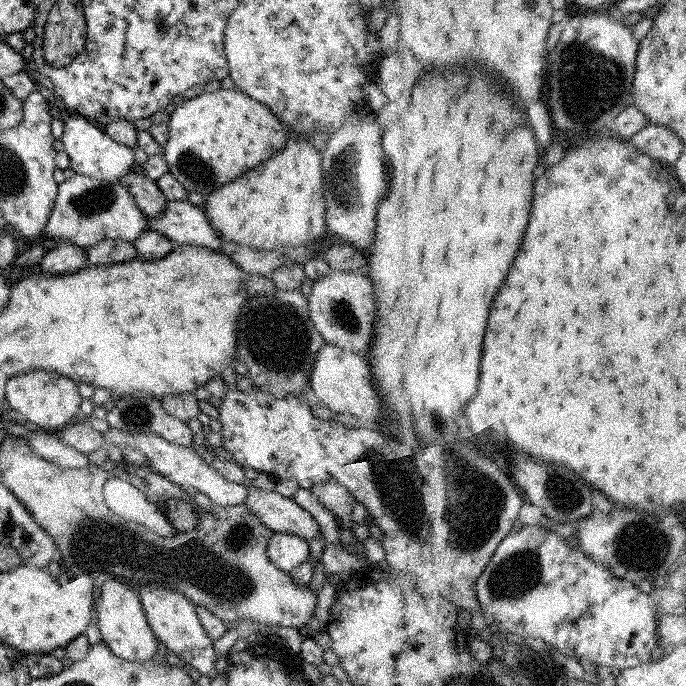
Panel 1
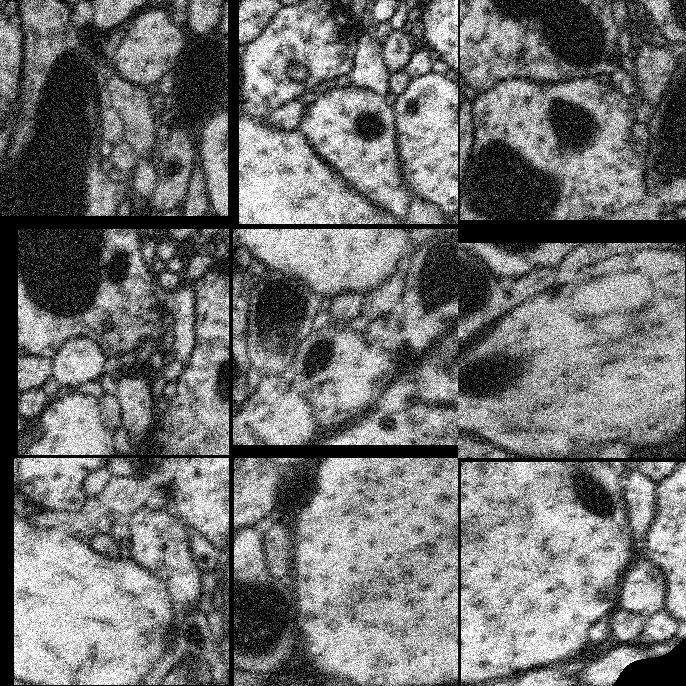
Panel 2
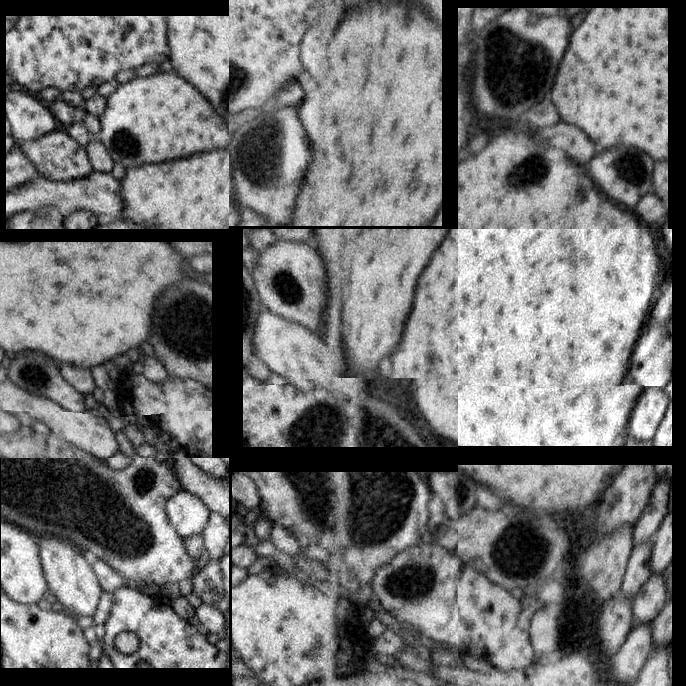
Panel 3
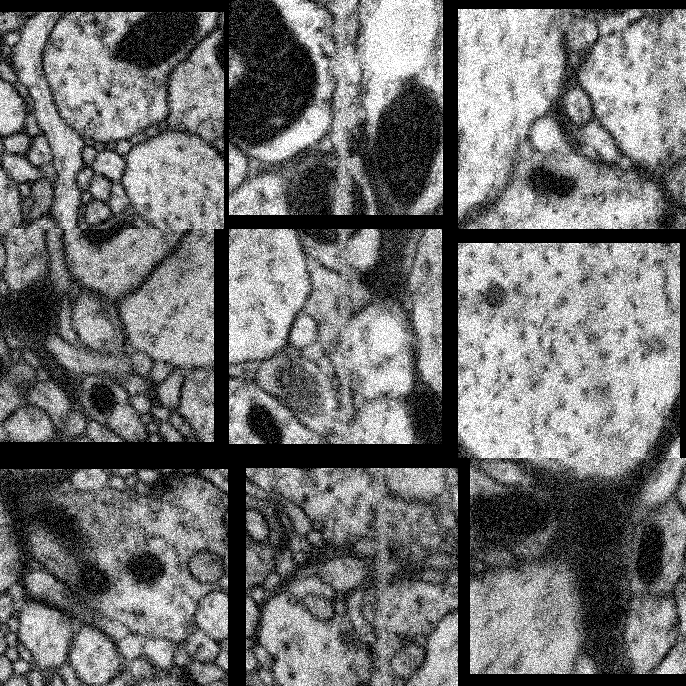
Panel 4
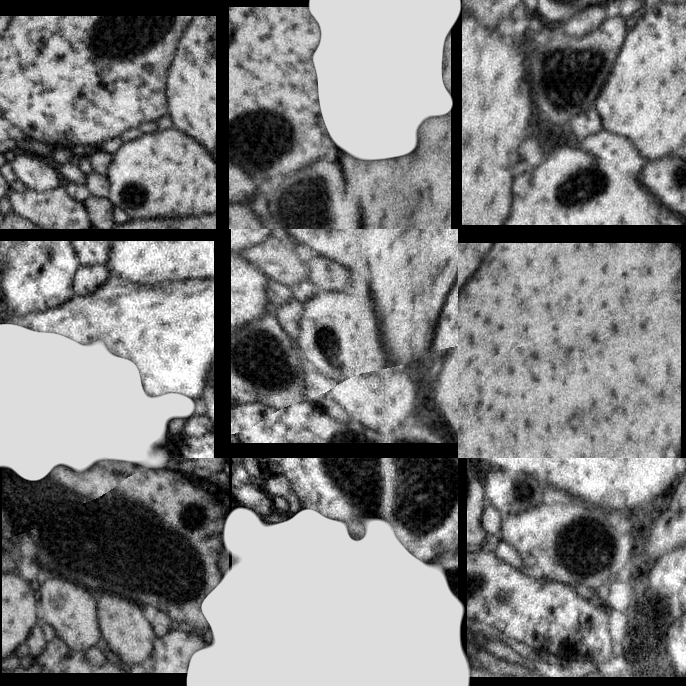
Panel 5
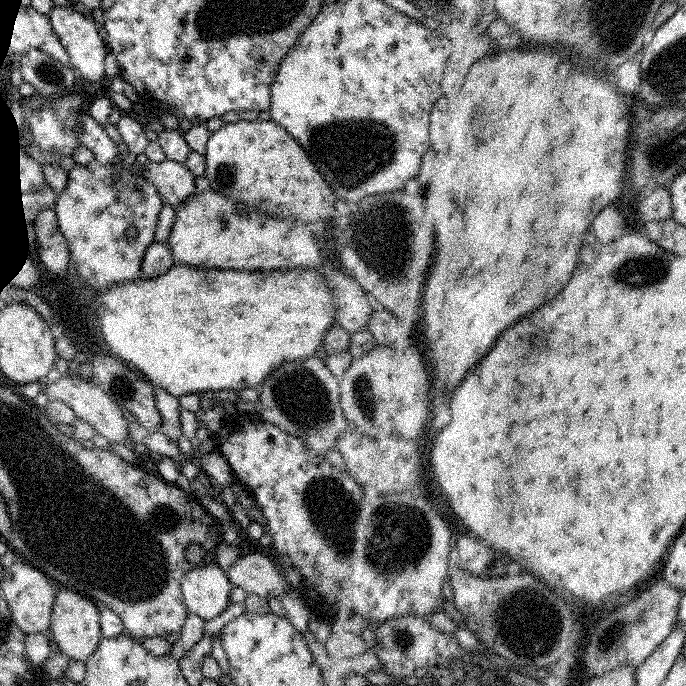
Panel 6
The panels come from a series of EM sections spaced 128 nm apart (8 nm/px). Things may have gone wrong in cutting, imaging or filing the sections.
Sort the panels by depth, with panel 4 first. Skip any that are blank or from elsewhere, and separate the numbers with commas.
4, 2, 6, 5, 3, 1

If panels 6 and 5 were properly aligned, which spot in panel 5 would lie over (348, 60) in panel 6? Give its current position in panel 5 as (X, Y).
(242, 54)

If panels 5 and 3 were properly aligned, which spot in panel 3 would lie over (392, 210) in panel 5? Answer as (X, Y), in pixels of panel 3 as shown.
(356, 167)

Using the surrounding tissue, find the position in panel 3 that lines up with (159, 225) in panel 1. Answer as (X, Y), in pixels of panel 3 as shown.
(90, 195)

